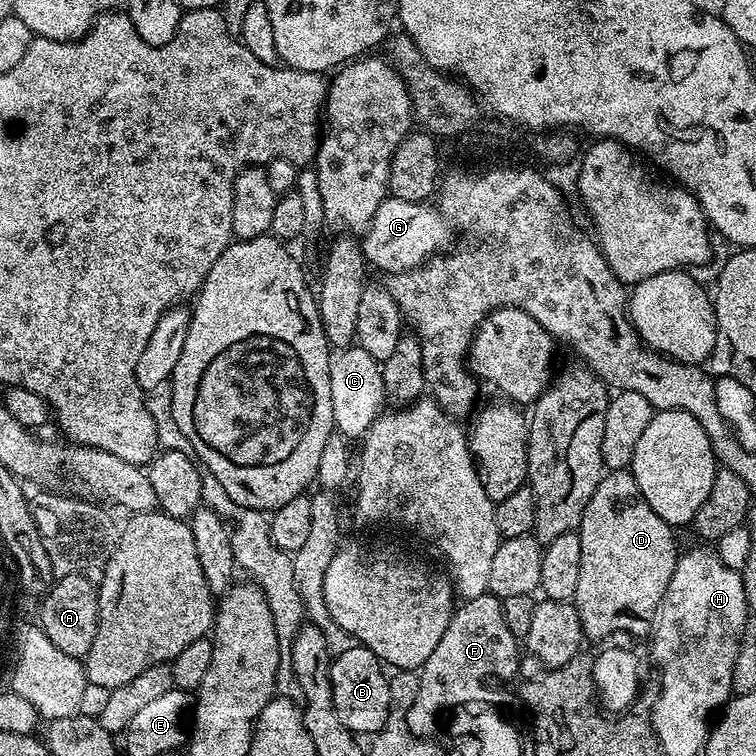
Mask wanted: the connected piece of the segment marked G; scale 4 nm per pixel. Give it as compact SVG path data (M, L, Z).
M391 195L381 202L362 240L367 263L392 264L397 260L400 263L397 265L404 268L418 268L441 250L447 249L450 225L444 215L430 205L428 202L406 202Z

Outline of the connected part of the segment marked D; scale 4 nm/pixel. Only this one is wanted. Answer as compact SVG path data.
M608 470L601 476L598 486L582 514L582 522L578 531L582 542L582 566L578 570L578 590L574 597L574 603L578 610L578 618L582 622L583 635L587 639L589 636L592 640L600 640L603 636L612 636L615 632L629 632L632 636L647 637L654 627L654 621L660 611L660 604L664 601L666 590L670 586L670 578L674 578L678 551L676 552L676 540L672 537L673 525L668 524L662 518L658 518L658 514L654 514L650 502L646 502L642 490L638 490L638 482L631 470Z

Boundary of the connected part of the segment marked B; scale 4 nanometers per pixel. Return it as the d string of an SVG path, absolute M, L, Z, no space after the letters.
M363 646L346 650L341 656L335 657L332 661L332 701L336 707L338 718L342 718L344 725L353 734L361 734L360 732L375 734L381 732L390 719L392 699L388 689L389 677L387 675L384 676L384 671L386 671L386 668L382 661L370 649Z

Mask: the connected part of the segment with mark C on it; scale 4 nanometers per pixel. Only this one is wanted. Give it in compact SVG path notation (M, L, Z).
M349 346L335 351L330 357L330 396L332 421L335 429L350 440L363 437L381 413L384 395L384 372L381 363L366 350Z

